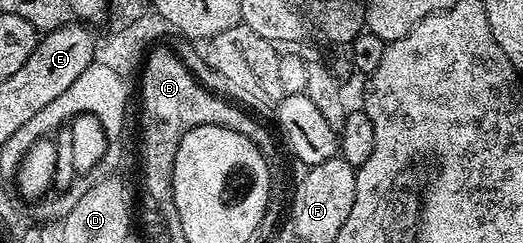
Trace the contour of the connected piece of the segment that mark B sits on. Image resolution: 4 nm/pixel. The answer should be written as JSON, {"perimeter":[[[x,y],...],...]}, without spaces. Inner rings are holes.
{"perimeter":[[[153,47],[144,56],[139,69],[141,75],[141,152],[140,164],[147,161],[171,161],[179,151],[179,143],[187,131],[200,125],[223,123],[231,131],[239,131],[239,135],[247,135],[255,147],[264,155],[269,164],[269,203],[276,207],[281,201],[281,189],[277,180],[281,177],[281,153],[278,142],[256,121],[252,112],[246,111],[240,104],[212,93],[205,85],[197,82],[197,77],[169,49]],[[277,145],[278,149],[277,150]],[[281,152],[281,153],[280,153]]]}

